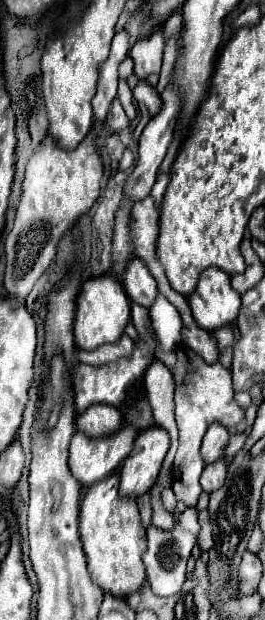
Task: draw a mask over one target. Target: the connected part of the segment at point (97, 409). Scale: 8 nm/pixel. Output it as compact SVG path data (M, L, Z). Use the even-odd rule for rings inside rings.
M92 404L76 416L76 428L86 436L104 436L118 430L122 424L122 414L118 408L106 404Z

